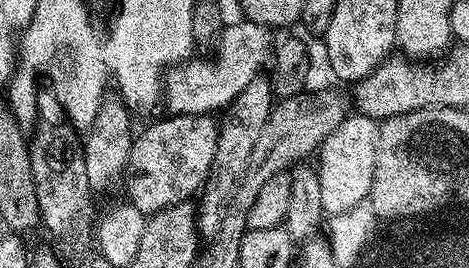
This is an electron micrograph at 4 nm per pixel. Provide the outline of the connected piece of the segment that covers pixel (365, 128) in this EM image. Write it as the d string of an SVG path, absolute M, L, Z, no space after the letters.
M358 112L344 117L336 126L332 134L324 137L321 145L318 147L319 162L317 169L319 171L319 183L321 184L321 204L328 215L342 214L354 210L357 204L361 204L364 198L371 192L371 185L375 183L375 136L377 133L377 122L374 118L368 118L366 114Z

